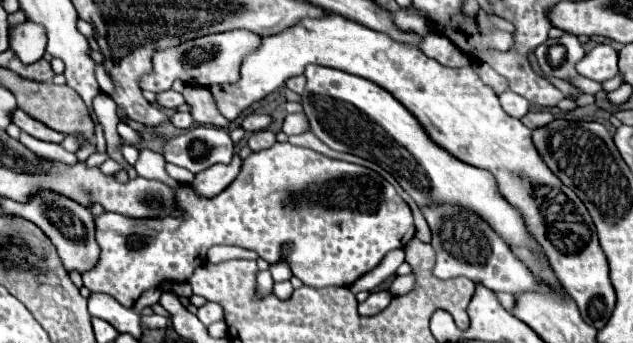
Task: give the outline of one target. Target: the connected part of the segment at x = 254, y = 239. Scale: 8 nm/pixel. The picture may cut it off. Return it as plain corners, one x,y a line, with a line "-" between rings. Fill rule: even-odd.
275,143
265,151
251,153
243,161
241,173
233,185
213,199
197,197
187,185
173,181
165,173
163,157
155,151
143,149
135,169
141,177
161,179
175,187
177,203
183,215
165,219
129,219
117,213
103,213
97,217
97,243
101,247
101,257
95,269
83,273
83,283
91,293
115,297
123,307
133,307
145,289
161,285
163,279
187,281
191,273
205,263
207,251
213,245
237,245
251,249
267,263
279,263
285,259
295,277
309,287
321,289
329,285
351,287
359,277
373,271
389,251
403,249
415,235
411,209
375,171
361,165
335,161
291,143
-
287,243
291,249
283,251
283,245

